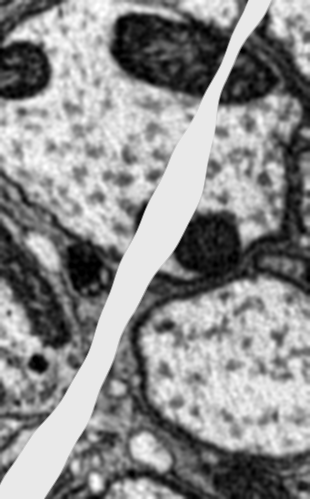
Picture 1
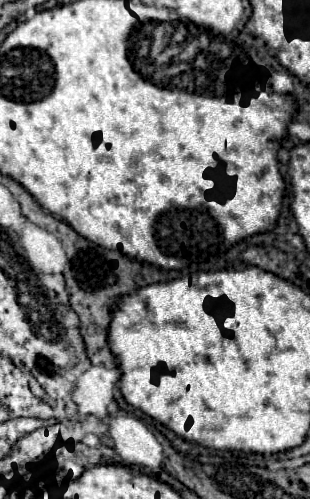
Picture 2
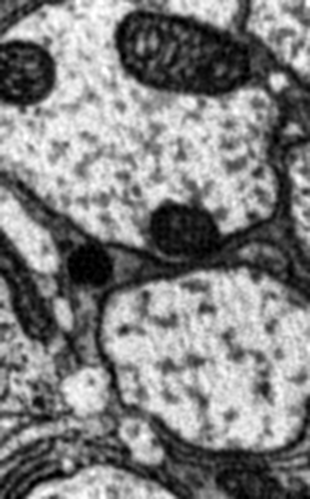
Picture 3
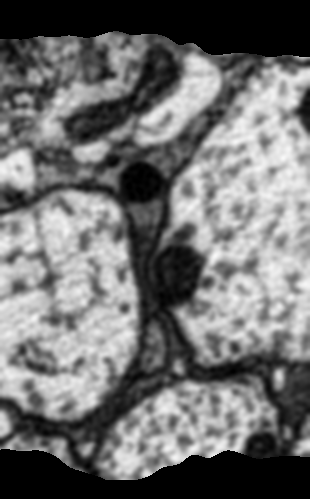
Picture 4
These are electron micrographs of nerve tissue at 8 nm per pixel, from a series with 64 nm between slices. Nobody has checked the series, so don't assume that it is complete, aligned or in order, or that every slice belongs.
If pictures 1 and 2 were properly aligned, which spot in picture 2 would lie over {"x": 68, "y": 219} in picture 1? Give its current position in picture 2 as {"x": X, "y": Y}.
{"x": 83, "y": 226}

